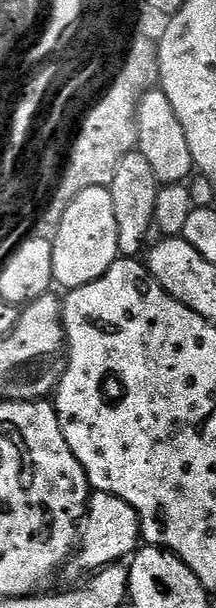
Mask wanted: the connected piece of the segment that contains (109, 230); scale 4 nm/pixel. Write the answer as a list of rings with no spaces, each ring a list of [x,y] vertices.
[[[109,187],[84,189],[68,205],[60,225],[52,235],[52,269],[54,283],[62,289],[73,289],[96,281],[116,262],[118,254],[118,230],[116,208],[112,206]]]

